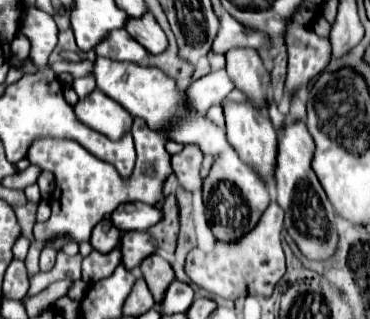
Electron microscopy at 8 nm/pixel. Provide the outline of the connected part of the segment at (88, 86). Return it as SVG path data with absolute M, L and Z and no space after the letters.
M91 73L91 75L87 75L87 77L75 79L75 81L73 81L73 89L75 89L75 93L79 95L79 99L87 97L87 95L95 89L95 75Z

